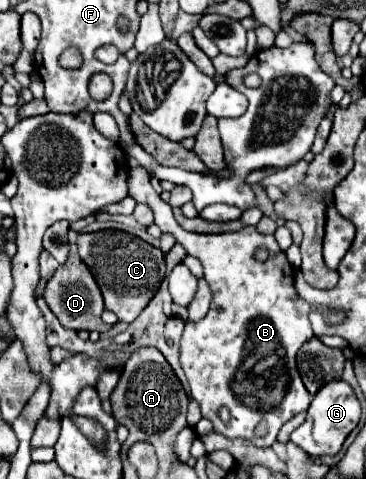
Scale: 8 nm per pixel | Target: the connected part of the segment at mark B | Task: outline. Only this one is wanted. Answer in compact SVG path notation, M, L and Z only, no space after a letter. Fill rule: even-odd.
M144 167L130 169L128 173L128 191L130 197L134 197L136 203L144 203L154 213L154 223L160 227L162 233L174 235L176 243L180 243L188 255L196 257L204 267L204 279L210 285L212 291L212 303L208 313L198 321L186 321L182 341L180 341L180 363L186 373L186 379L190 383L192 399L198 401L202 409L202 417L210 419L214 425L214 431L228 437L228 439L248 439L256 447L270 447L280 431L280 427L290 421L294 415L308 409L312 397L306 391L298 367L296 367L296 351L304 341L314 337L308 313L310 303L300 299L300 295L294 289L294 267L286 259L284 251L278 247L274 235L262 235L256 231L256 227L242 227L236 233L220 233L220 235L200 235L184 231L166 201L160 199L160 195L152 189L150 177ZM264 247L268 249L268 259L258 261L256 251ZM228 407L230 411L230 425L224 425L218 419L218 409ZM260 421L268 421L268 435L256 437L254 427Z

